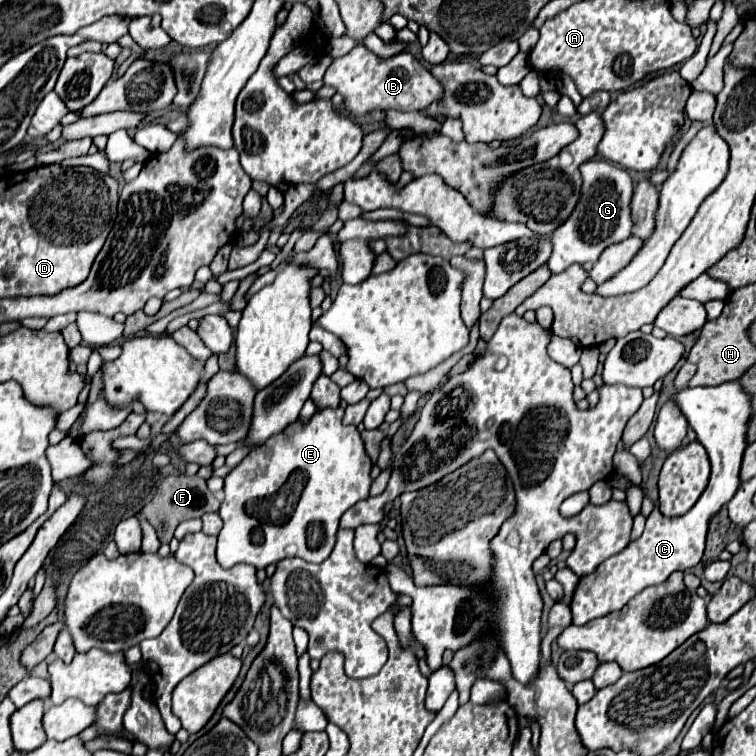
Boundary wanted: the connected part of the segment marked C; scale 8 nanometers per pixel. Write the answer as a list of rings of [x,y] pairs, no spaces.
[[[725,383],[719,387],[695,387],[683,389],[673,395],[673,401],[685,413],[691,429],[697,433],[699,443],[707,449],[711,459],[711,479],[699,501],[691,507],[689,513],[681,517],[665,517],[659,513],[659,507],[647,517],[647,525],[643,535],[629,543],[621,553],[603,561],[591,575],[581,577],[573,601],[571,613],[575,625],[585,625],[597,617],[605,617],[613,611],[619,611],[627,605],[631,597],[641,593],[645,587],[661,585],[673,571],[685,571],[695,567],[705,549],[705,535],[713,515],[727,505],[735,491],[739,489],[739,469],[743,451],[747,447],[747,425],[753,415],[751,395],[741,387],[741,383]]]

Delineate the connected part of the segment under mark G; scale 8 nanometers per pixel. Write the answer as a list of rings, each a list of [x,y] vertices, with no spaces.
[[[587,161],[581,165],[583,193],[573,215],[553,231],[553,255],[547,263],[551,275],[565,271],[573,263],[595,263],[597,257],[609,245],[631,237],[631,217],[629,217],[629,197],[633,195],[633,181],[625,169],[617,169],[607,161]]]

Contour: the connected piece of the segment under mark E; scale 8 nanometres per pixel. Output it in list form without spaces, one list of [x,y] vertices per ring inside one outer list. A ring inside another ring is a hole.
[[[339,407],[339,409],[323,409],[323,411],[317,411],[317,413],[309,419],[309,425],[305,425],[305,429],[293,429],[293,437],[285,437],[285,431],[281,431],[281,435],[275,435],[275,437],[267,439],[263,445],[259,445],[257,449],[253,449],[253,453],[249,453],[249,457],[245,457],[245,459],[225,477],[225,501],[223,501],[221,509],[219,509],[219,517],[223,519],[223,529],[221,529],[221,533],[219,533],[219,541],[217,541],[217,561],[219,561],[225,569],[229,569],[229,567],[233,567],[233,565],[237,565],[237,563],[247,563],[247,565],[253,565],[255,569],[265,569],[267,565],[279,563],[281,559],[287,559],[287,557],[299,557],[299,559],[305,559],[305,561],[309,561],[309,563],[323,563],[323,561],[329,557],[329,553],[331,553],[333,547],[335,547],[335,535],[337,535],[337,529],[339,529],[339,519],[341,519],[341,515],[343,515],[347,509],[351,509],[355,503],[359,503],[359,501],[363,501],[363,499],[369,497],[369,487],[371,487],[371,481],[373,481],[373,479],[371,479],[371,461],[369,461],[369,457],[367,457],[367,453],[365,453],[365,447],[363,447],[363,441],[361,441],[361,435],[359,435],[357,427],[355,427],[355,425],[343,425],[341,419],[343,419],[343,409],[341,409],[341,407]],[[289,479],[297,479],[297,481],[299,481],[299,487],[303,487],[301,493],[299,493],[297,505],[293,505],[293,515],[291,515],[291,511],[289,511],[289,515],[285,515],[285,519],[281,519],[281,523],[275,523],[275,519],[273,519],[273,523],[271,523],[271,521],[267,521],[267,501],[273,503],[275,499],[269,499],[269,497],[281,493],[281,489],[287,485]]]

